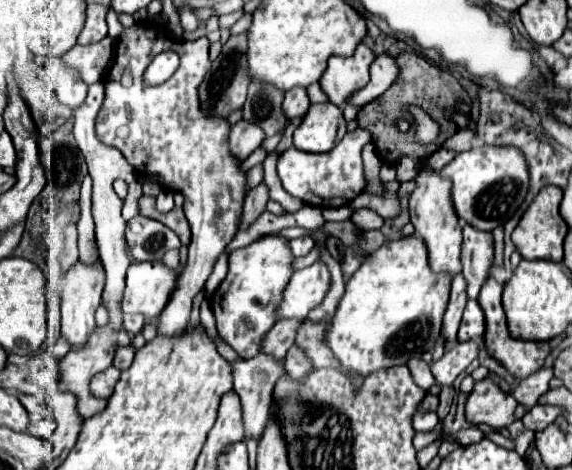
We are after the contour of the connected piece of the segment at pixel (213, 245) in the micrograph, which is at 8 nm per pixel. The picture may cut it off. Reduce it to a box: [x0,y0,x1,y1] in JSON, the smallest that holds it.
[95,23,245,337]

